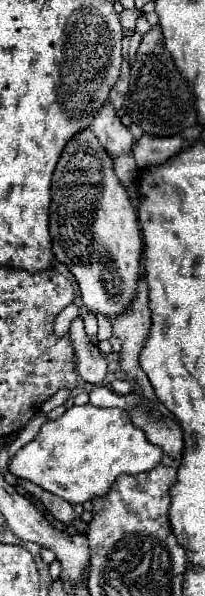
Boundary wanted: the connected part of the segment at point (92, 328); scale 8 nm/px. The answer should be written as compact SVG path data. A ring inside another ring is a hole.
M91 312L91 314L83 316L83 322L85 322L85 332L87 332L89 340L93 344L97 344L97 318L95 318L95 314Z

